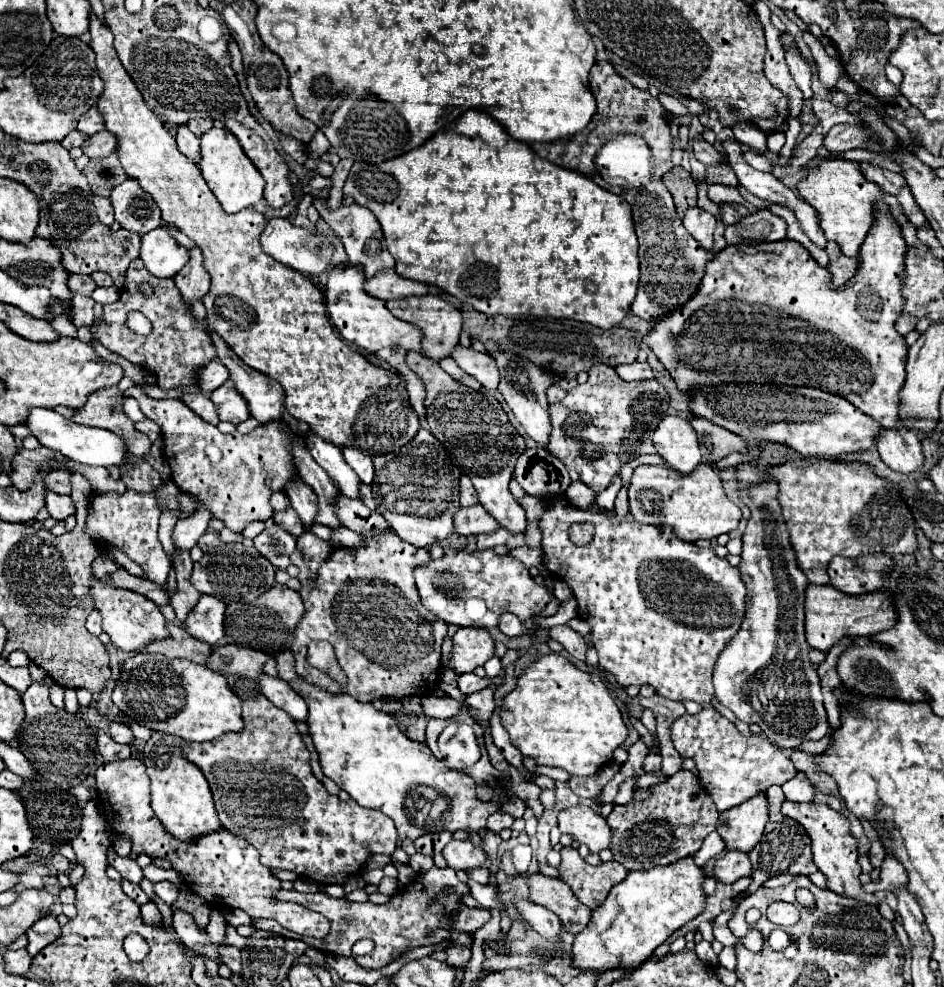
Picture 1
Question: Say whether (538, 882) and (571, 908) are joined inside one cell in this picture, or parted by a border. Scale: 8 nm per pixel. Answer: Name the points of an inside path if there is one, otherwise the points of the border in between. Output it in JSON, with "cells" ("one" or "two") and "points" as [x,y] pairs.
{"cells":"one","points":[[556,897]]}

